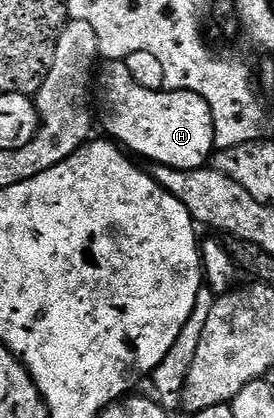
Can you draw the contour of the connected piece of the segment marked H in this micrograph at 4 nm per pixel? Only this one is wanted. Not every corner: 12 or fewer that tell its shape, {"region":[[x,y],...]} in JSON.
{"region":[[106,60],[95,87],[104,134],[175,170],[215,151],[208,101],[141,87]]}

